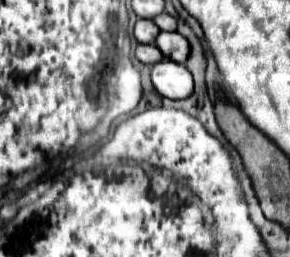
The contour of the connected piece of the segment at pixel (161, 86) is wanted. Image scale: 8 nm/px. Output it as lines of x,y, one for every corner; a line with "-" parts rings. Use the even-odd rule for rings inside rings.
162,59
152,67
152,83
158,93
168,99
184,99
194,91
192,73
184,65
172,63
170,59

